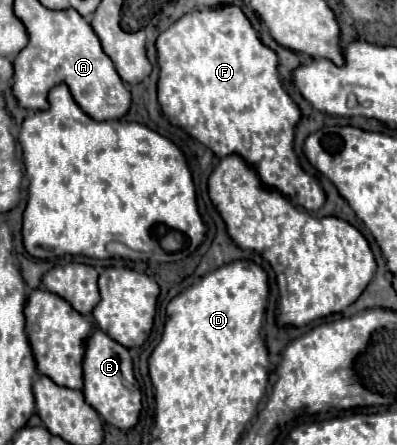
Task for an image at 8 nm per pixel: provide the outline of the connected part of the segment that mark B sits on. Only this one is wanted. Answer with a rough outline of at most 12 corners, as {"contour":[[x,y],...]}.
{"contour":[[84,341],[84,399],[118,429],[140,415],[128,349]]}

